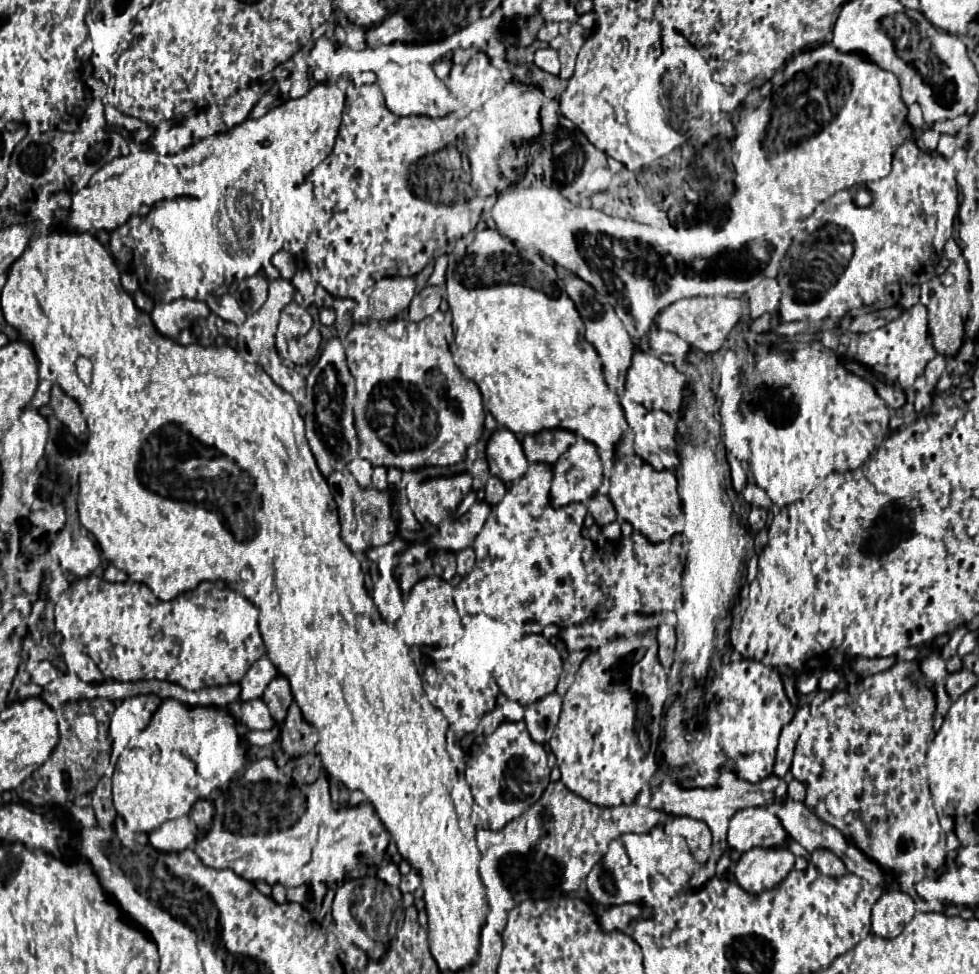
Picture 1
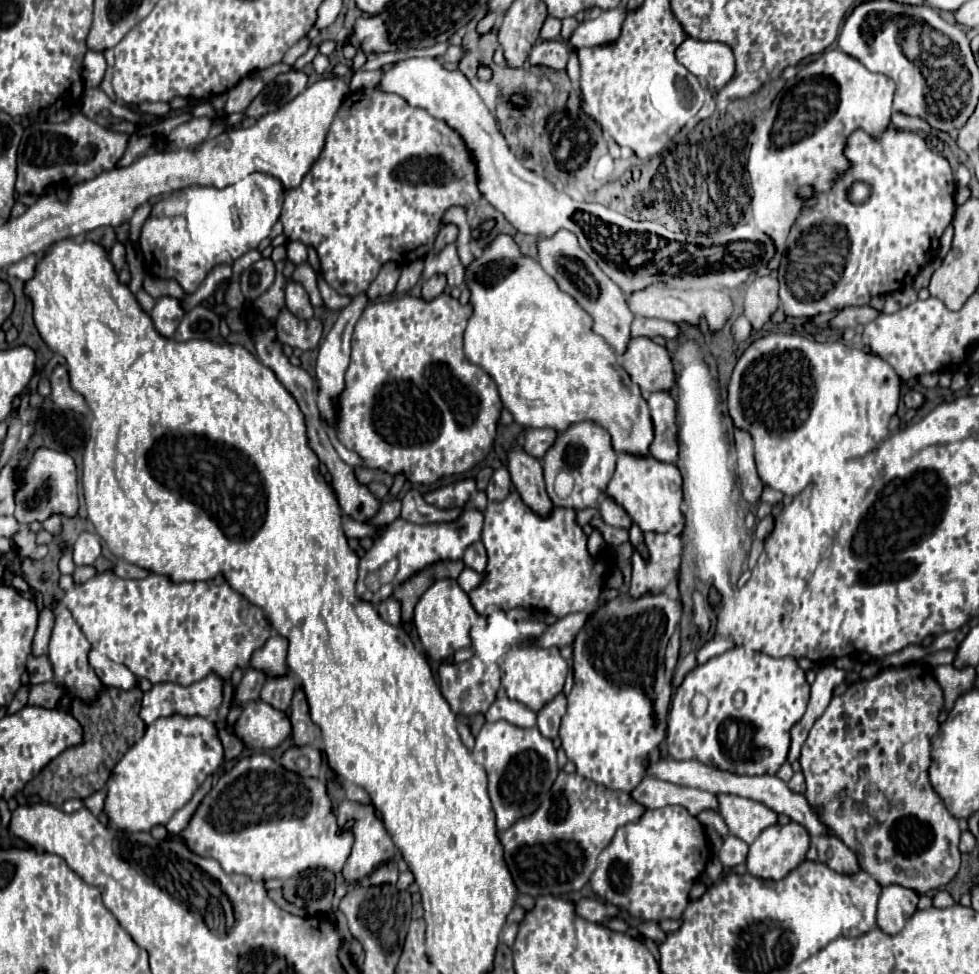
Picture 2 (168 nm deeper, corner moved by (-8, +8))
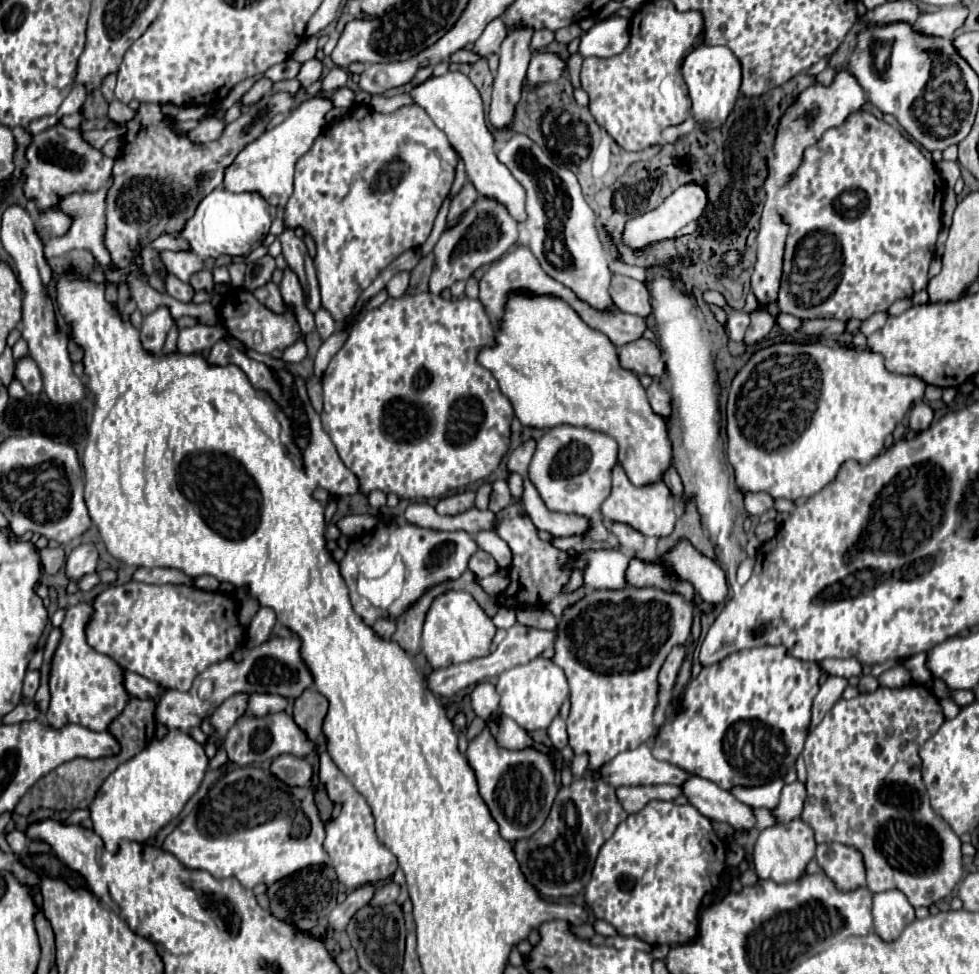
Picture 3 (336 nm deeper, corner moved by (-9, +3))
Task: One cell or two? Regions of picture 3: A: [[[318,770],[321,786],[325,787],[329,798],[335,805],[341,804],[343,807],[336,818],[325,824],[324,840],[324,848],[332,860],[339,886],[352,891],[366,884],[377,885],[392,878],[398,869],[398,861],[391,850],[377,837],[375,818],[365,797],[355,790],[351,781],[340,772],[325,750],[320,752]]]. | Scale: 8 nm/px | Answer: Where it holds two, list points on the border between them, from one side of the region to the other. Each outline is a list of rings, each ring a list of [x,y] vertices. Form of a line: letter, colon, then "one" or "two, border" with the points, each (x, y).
A: one

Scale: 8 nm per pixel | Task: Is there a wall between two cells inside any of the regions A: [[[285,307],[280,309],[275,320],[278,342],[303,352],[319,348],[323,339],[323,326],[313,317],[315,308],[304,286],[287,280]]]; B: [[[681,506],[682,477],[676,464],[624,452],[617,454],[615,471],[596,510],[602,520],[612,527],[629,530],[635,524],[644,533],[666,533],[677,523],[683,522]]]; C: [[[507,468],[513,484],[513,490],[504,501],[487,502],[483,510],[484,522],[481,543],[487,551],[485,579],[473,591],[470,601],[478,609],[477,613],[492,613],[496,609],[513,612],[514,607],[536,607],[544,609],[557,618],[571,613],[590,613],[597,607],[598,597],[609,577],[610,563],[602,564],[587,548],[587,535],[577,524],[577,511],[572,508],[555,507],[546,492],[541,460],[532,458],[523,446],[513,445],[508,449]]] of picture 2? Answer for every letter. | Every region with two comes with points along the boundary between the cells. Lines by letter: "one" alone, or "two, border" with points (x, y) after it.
A: two, border (285, 305), (299, 318), (306, 319), (312, 317)
B: two, border (604, 495), (612, 498), (633, 523)
C: two, border (513, 489), (519, 494), (521, 500), (539, 515), (547, 515), (554, 506)

